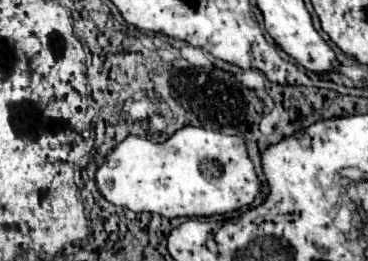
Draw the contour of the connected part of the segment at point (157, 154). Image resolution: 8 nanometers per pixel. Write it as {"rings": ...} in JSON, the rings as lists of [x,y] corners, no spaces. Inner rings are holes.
{"rings":[[[195,126],[177,130],[167,142],[161,144],[139,136],[127,136],[97,168],[97,186],[105,200],[117,206],[129,208],[133,212],[161,214],[165,218],[199,218],[227,214],[253,204],[255,196],[261,192],[261,180],[255,174],[255,166],[247,154],[245,140],[241,136],[227,136]]]}

